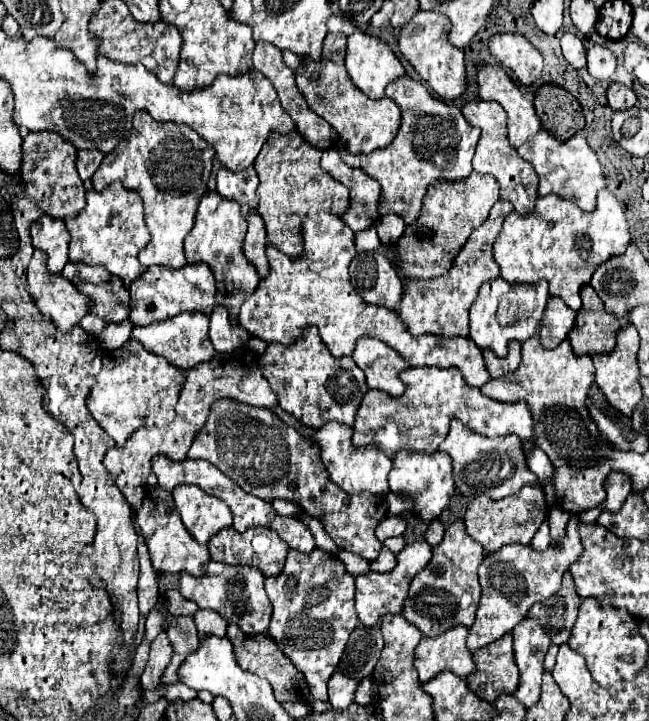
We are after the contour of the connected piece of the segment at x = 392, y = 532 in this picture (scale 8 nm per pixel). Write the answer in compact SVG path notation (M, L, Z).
M389 514L383 522L379 522L379 526L377 526L377 530L375 530L377 540L383 542L383 540L387 540L387 538L391 538L391 536L401 536L401 534L405 532L405 526L407 526L405 518L399 518L399 516Z

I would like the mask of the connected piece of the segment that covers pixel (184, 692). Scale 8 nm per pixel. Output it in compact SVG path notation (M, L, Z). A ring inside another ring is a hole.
M171 684L171 686L167 686L167 692L165 692L165 698L169 704L177 702L177 700L187 702L187 700L193 700L195 696L197 696L197 692L191 690L189 686L183 686L183 684Z

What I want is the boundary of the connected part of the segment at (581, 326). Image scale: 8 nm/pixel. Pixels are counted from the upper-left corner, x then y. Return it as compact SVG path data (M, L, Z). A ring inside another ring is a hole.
M591 286L581 288L581 298L583 306L569 332L571 348L577 356L609 354L615 348L615 336L621 330L621 324L615 316L605 312L603 302Z

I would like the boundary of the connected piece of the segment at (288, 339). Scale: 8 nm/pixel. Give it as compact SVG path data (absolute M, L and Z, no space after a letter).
M327 212L319 214L318 220L307 217L303 220L302 232L303 256L299 256L295 260L291 260L289 256L285 256L277 248L271 248L271 246L267 248L267 258L269 258L269 266L271 266L269 276L265 280L261 280L257 290L241 306L241 326L245 330L249 330L251 336L261 338L267 344L279 342L283 346L291 346L301 338L301 334L307 326L317 326L323 344L329 348L329 352L335 358L351 356L357 338L375 336L375 338L381 338L391 348L395 348L411 366L439 366L439 368L457 366L461 370L463 378L471 386L477 386L477 388L489 380L489 372L485 368L483 354L481 354L479 346L475 342L471 342L471 338L435 338L435 336L415 338L409 334L407 326L403 326L403 320L397 316L397 312L387 310L383 306L371 306L371 304L363 302L363 298L355 292L355 288L351 286L351 280L349 280L349 264L357 254L355 242L353 242L355 234L351 232L349 226L343 224L341 218L327 214Z

